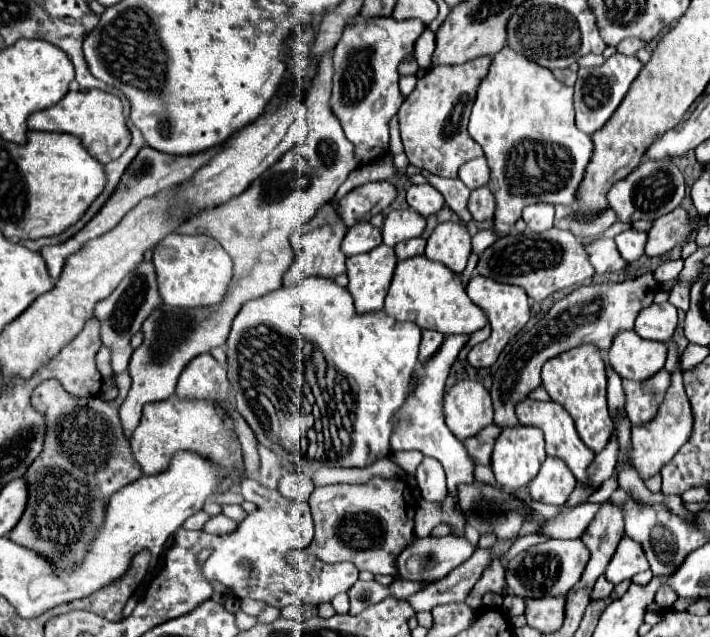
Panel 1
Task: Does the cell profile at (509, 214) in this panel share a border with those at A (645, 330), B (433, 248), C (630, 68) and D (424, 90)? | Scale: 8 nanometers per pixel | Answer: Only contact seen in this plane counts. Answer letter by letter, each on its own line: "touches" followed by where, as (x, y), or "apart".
A: apart
B: apart
C: touches (575, 115)
D: touches (471, 109)

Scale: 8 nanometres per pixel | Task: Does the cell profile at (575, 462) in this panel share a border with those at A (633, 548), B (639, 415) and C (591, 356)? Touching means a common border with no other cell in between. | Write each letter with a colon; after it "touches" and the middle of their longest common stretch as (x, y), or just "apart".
A: apart
B: apart
C: touches (574, 424)

